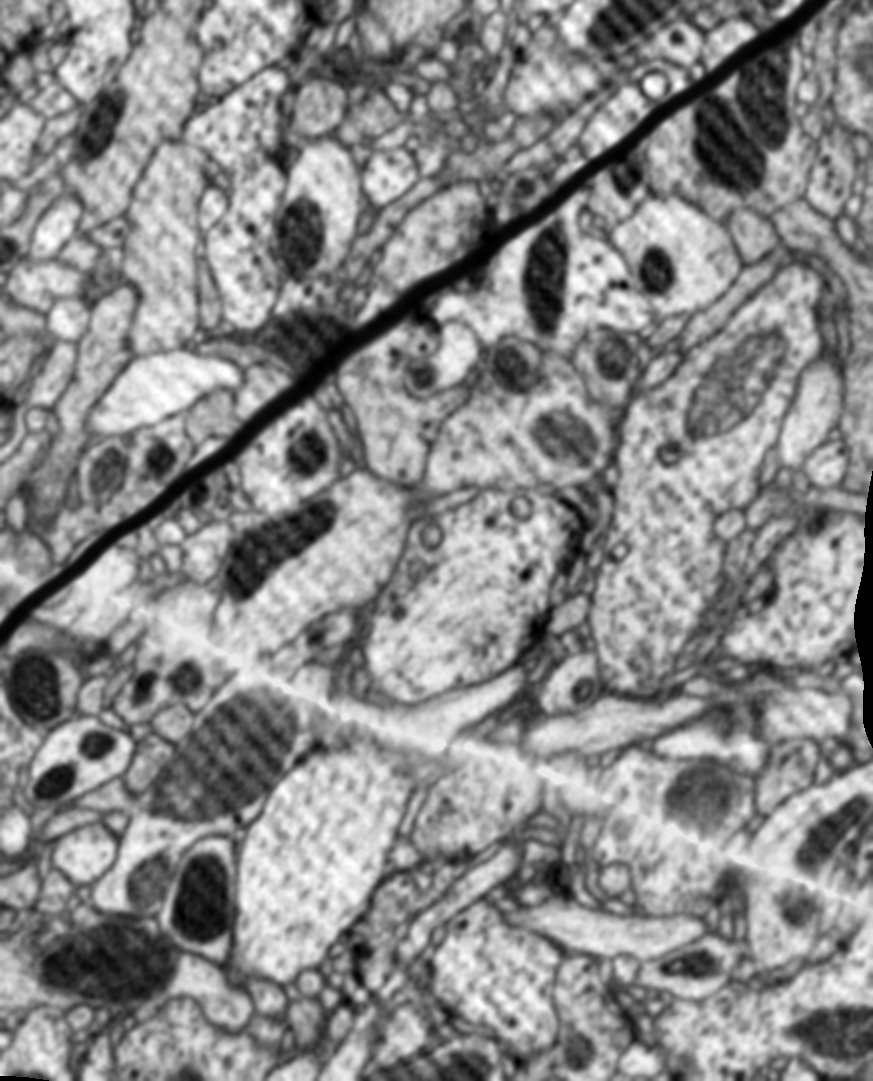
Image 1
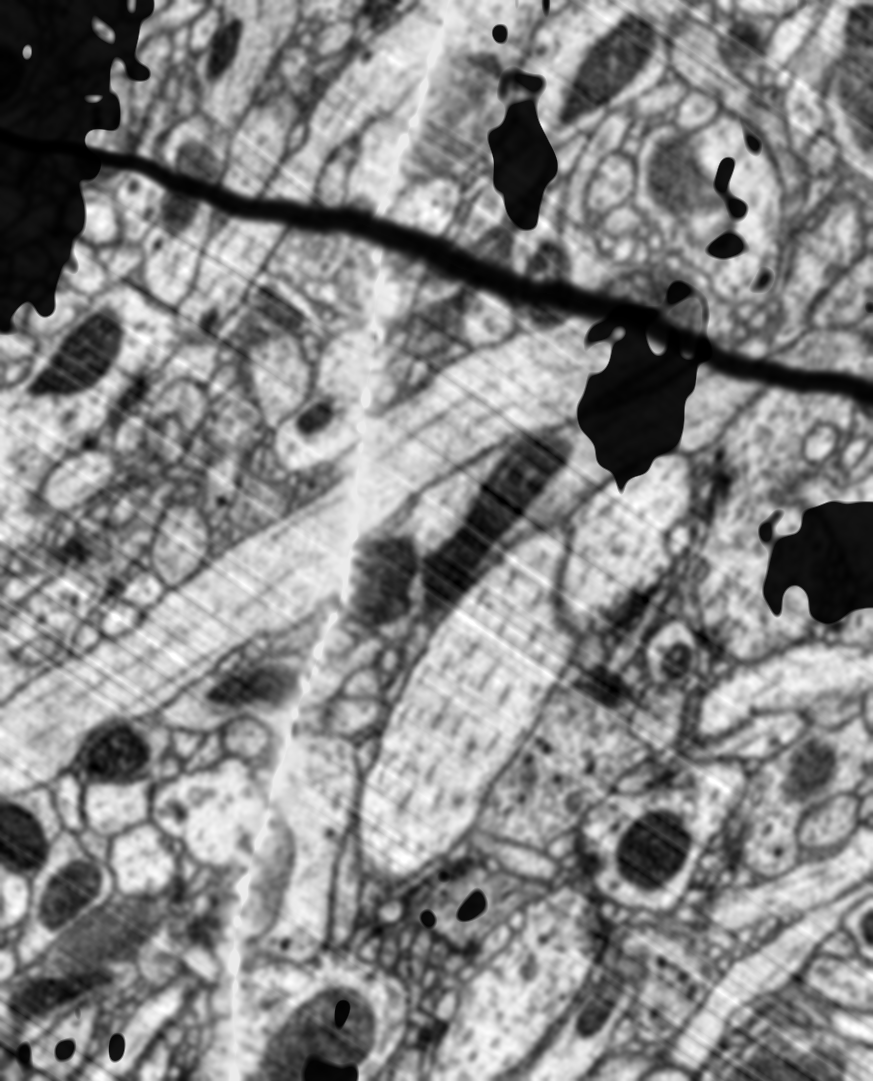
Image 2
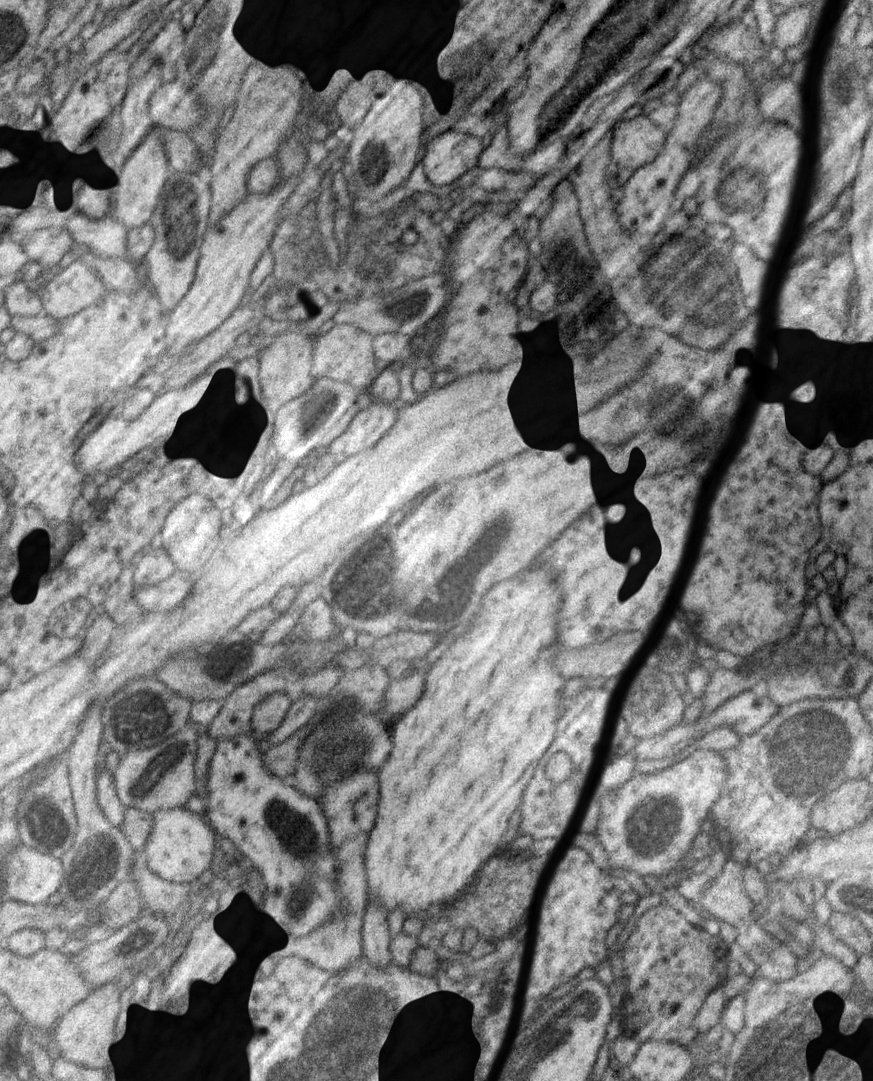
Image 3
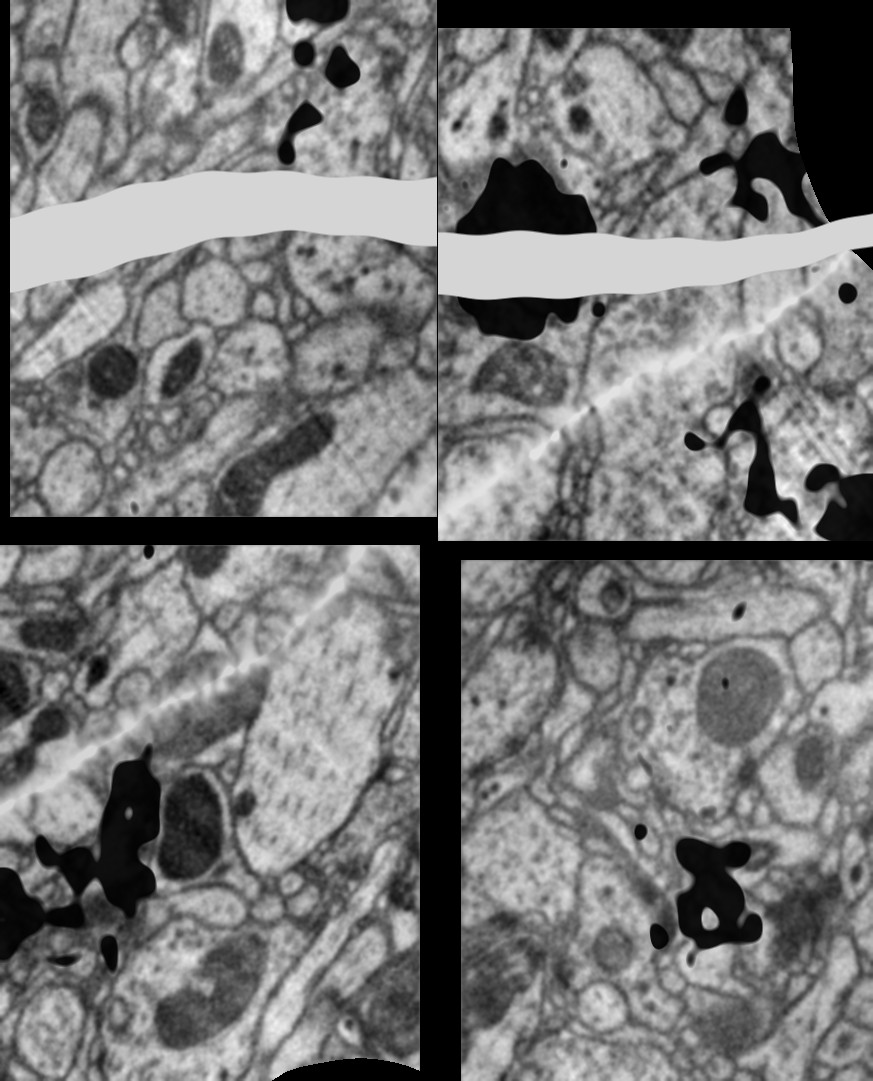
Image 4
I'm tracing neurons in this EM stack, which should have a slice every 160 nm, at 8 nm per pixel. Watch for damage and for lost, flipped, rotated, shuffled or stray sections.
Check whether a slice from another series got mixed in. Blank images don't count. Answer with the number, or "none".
none

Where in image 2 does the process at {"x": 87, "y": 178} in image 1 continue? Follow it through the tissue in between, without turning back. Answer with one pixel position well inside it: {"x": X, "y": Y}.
{"x": 258, "y": 12}

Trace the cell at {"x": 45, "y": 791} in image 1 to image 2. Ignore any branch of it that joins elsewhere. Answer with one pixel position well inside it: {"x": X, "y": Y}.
{"x": 108, "y": 809}

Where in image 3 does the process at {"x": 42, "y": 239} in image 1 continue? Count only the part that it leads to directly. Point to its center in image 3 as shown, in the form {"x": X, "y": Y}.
{"x": 134, "y": 198}

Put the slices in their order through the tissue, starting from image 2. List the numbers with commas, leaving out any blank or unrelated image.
2, 3, 4, 1

